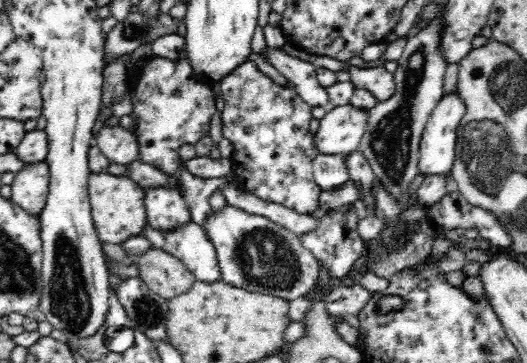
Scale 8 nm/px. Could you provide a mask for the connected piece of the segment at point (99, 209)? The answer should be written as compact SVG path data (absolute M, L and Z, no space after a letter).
M90 171L87 181L91 217L96 227L100 244L120 244L124 239L138 235L145 225L146 213L143 204L143 188L125 175L113 175L107 171Z

